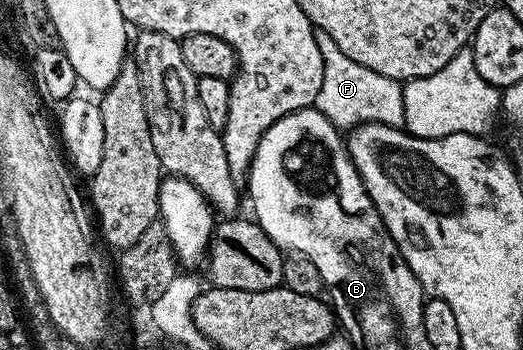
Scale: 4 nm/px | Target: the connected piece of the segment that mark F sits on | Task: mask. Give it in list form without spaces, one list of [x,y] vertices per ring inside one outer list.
[[[316,30],[315,40],[317,41],[317,49],[321,49],[321,61],[323,62],[323,80],[321,81],[321,89],[315,98],[315,107],[322,115],[329,117],[329,121],[340,129],[359,127],[363,123],[403,127],[405,101],[400,80],[385,77],[373,69],[365,69],[365,65],[357,65],[357,61],[353,61],[353,57],[345,57],[345,53],[341,53],[341,49],[337,49],[337,44],[333,42],[333,37],[329,37],[329,33]]]

